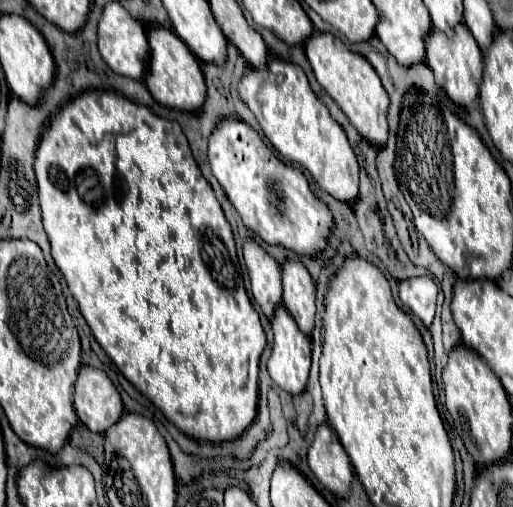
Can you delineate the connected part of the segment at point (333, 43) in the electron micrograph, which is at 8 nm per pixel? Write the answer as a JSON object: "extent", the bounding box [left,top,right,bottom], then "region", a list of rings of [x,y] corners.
{"extent":[305,32,389,144],"region":[[[315,32],[305,40],[305,54],[309,58],[309,64],[315,72],[317,82],[325,88],[325,92],[343,108],[351,124],[359,130],[359,134],[365,140],[371,140],[371,144],[383,144],[387,142],[387,108],[389,98],[387,92],[383,92],[381,80],[377,72],[363,60],[363,56],[351,52],[337,36],[329,32]]]}

